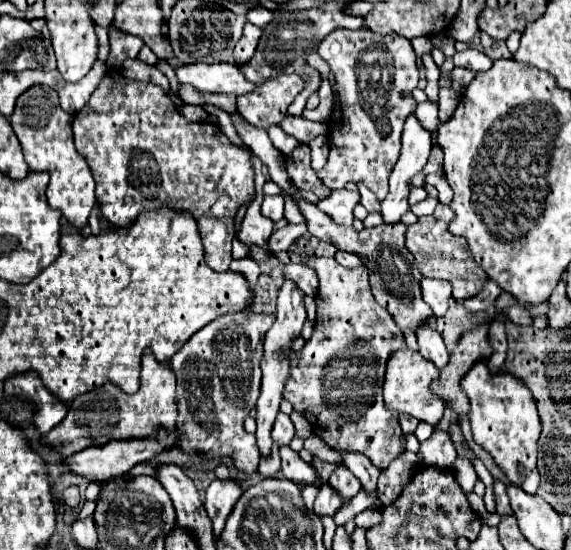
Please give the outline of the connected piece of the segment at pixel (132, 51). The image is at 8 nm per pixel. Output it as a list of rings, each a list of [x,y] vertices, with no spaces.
[[[114,27],[108,29],[108,35],[110,35],[110,57],[106,61],[108,67],[120,65],[124,59],[134,59],[140,53],[140,49],[144,47],[140,37],[126,35]]]

